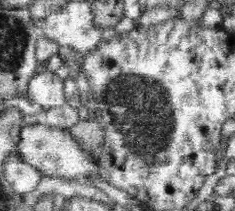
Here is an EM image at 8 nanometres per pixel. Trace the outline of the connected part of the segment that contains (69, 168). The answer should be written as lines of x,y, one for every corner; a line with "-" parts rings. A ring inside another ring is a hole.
22,124
19,128
16,154
22,162
31,164
46,176
61,177
76,180
86,180
98,170
100,160
94,159
82,151
68,130
51,127
46,124

